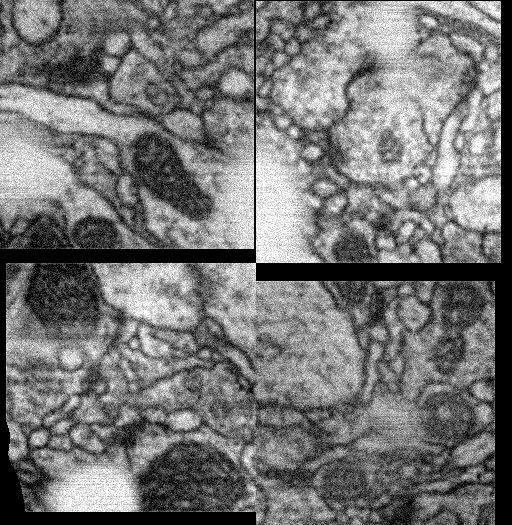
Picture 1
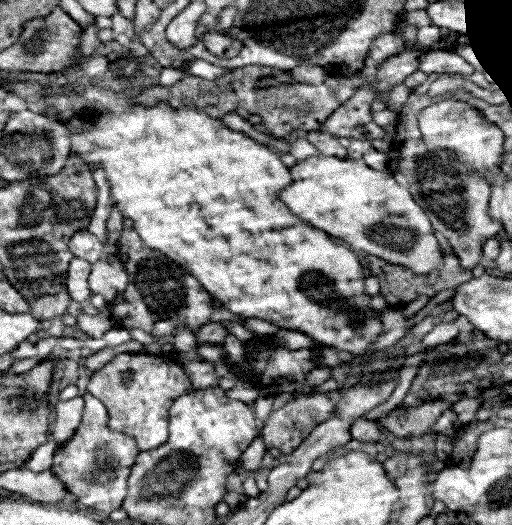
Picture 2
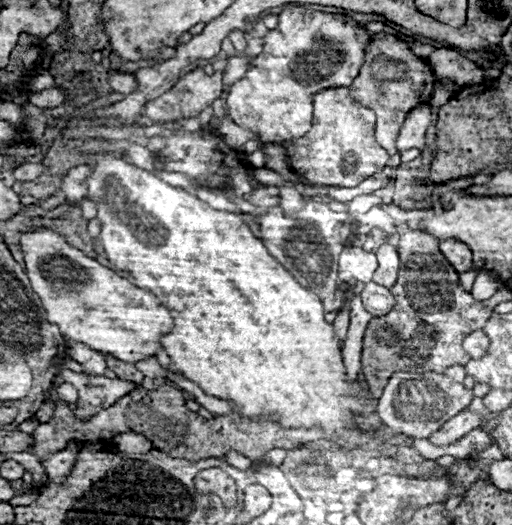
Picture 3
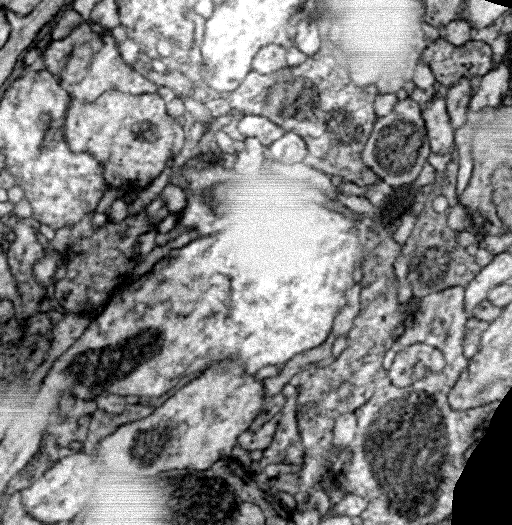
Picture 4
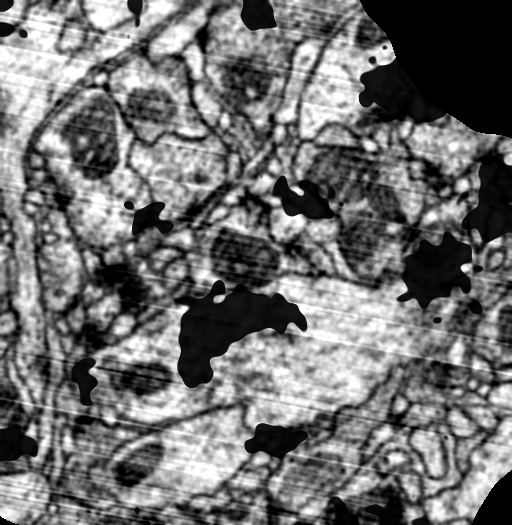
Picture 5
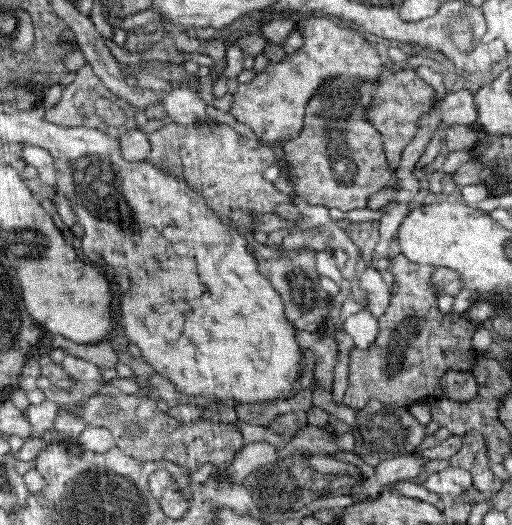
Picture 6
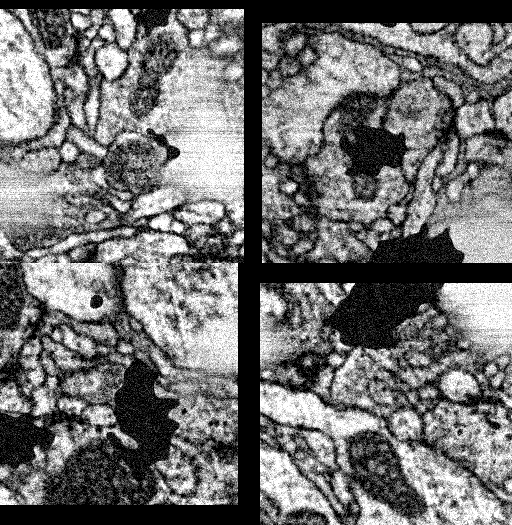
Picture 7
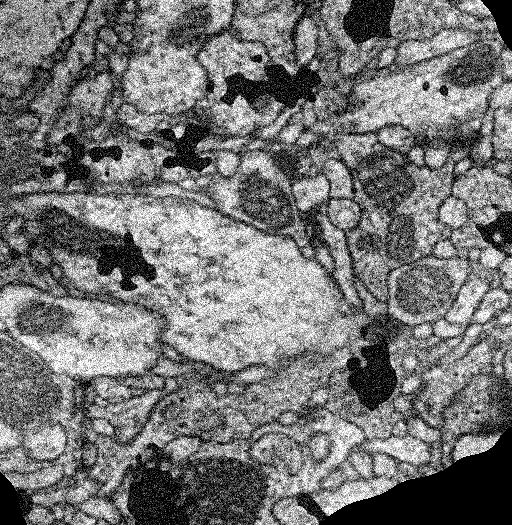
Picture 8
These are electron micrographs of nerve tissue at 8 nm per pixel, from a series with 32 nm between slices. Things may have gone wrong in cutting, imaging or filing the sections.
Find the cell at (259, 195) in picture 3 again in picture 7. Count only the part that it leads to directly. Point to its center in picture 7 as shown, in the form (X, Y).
(303, 225)

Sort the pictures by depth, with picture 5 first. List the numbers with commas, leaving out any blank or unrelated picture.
5, 2, 3, 8, 4, 1, 7, 6

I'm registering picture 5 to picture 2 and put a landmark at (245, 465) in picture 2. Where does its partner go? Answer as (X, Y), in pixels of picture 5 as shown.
(55, 208)

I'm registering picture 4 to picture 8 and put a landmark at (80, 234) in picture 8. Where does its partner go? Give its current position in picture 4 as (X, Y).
(120, 354)

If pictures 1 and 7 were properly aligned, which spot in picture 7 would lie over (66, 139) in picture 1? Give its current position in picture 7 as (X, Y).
(287, 433)

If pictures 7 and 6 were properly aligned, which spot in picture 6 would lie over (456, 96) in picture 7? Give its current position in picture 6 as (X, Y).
(439, 87)

